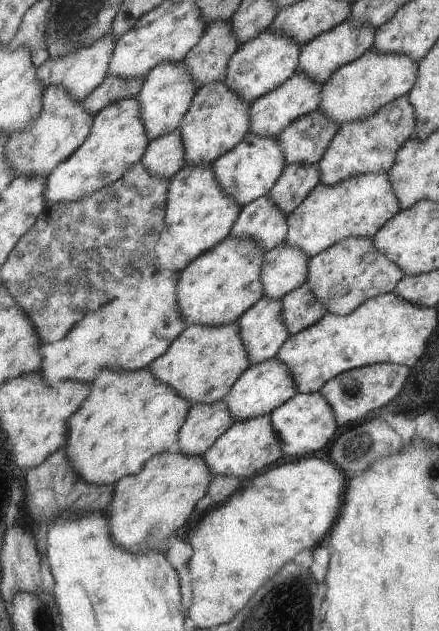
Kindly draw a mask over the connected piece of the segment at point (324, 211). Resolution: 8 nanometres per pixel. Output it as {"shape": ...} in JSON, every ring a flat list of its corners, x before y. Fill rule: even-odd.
{"shape":[[362,173,331,185,321,181,299,207,286,215,286,243,300,247,312,258,342,239,372,238,400,210,401,203,388,174]]}

